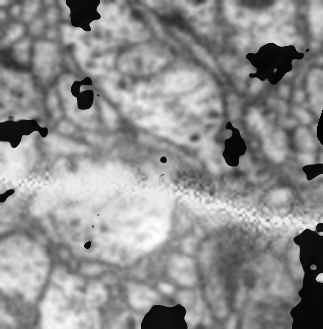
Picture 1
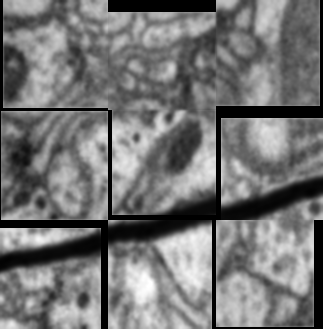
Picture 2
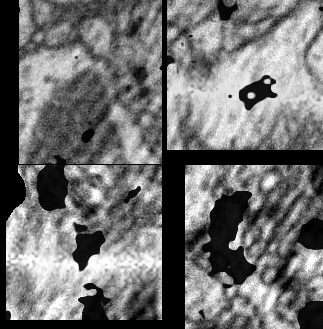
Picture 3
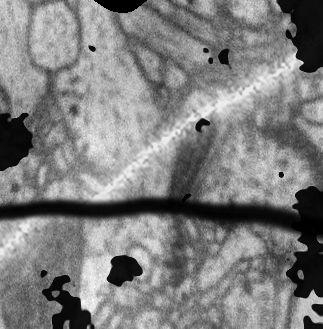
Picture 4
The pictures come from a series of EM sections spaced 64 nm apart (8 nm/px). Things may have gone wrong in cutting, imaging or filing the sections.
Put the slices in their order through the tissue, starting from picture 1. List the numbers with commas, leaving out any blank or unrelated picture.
1, 2, 3, 4

